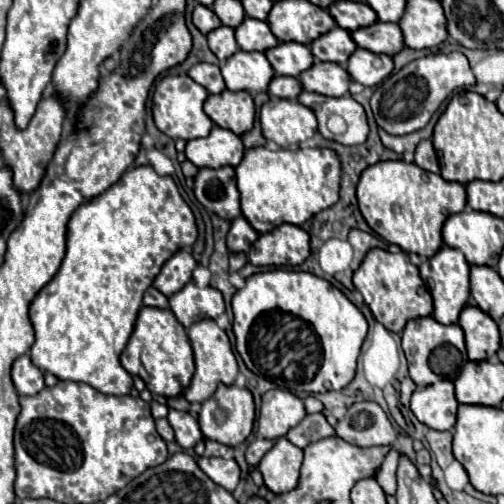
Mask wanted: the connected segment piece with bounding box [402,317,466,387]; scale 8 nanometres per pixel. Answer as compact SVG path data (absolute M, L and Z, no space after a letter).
M434 317L412 319L402 333L402 349L408 359L410 377L418 387L428 387L440 379L430 369L428 357L440 345L452 345L466 357L464 333L458 325L442 325Z

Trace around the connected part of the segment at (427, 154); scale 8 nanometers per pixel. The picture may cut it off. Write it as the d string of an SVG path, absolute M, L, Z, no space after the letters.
M422 141L416 149L416 159L414 163L424 169L424 171L430 171L430 173L440 173L440 163L438 163L438 155L434 151L434 145L432 141Z

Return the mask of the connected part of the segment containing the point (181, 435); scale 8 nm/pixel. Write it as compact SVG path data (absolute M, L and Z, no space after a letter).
M170 409L168 411L168 421L170 421L170 425L172 425L174 433L176 433L176 443L180 447L190 449L190 447L194 447L202 439L200 425L198 425L198 421L190 413Z

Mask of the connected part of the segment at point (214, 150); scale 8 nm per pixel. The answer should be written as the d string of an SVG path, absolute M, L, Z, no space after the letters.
M214 127L212 133L204 139L192 139L186 145L186 157L196 167L210 167L220 169L224 165L240 165L240 159L244 157L244 145L238 135L234 135L228 129Z

